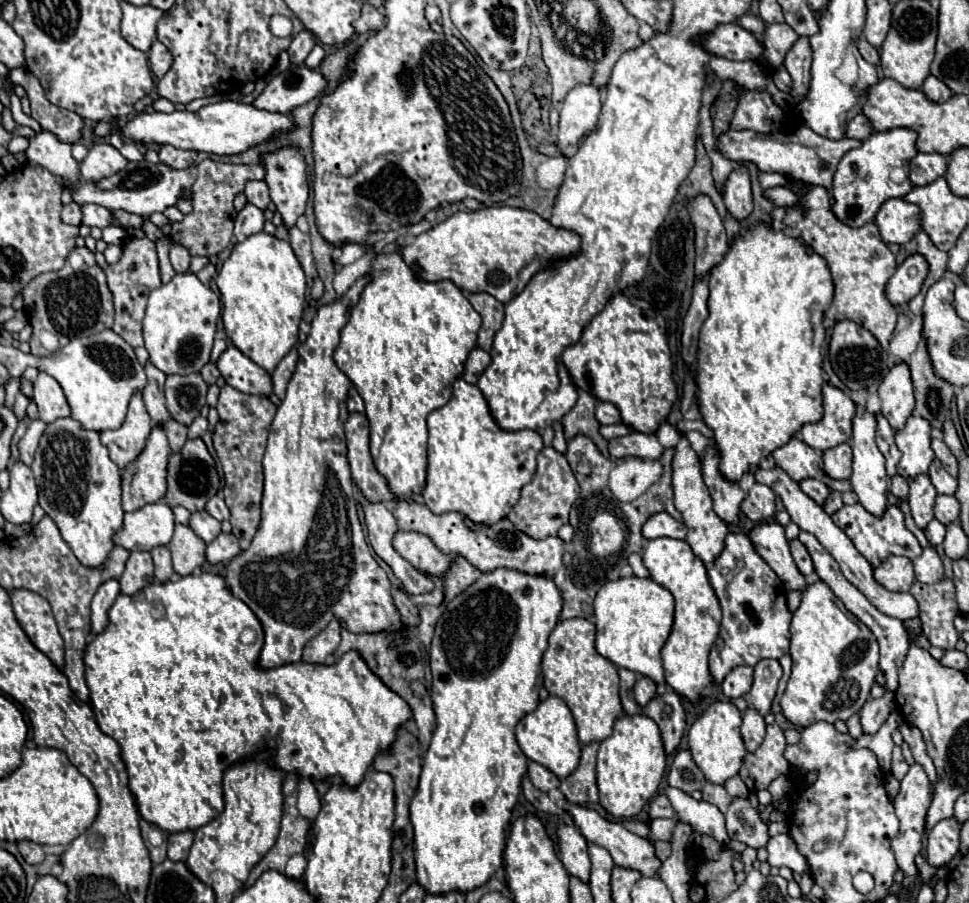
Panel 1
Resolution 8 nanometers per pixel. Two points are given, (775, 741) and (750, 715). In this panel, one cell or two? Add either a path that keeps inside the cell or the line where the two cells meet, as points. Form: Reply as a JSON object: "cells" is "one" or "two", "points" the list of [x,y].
{"cells":"two","points":[[748,752],[755,751],[761,745],[761,742],[763,742],[763,740],[765,739],[766,727],[768,725]]}

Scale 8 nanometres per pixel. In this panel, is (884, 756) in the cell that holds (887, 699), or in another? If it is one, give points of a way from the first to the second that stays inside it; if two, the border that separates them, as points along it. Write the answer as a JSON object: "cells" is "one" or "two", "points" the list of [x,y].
{"cells":"two","points":[[864,735],[876,734],[881,729],[881,726],[883,726],[883,724],[889,719],[889,716],[894,711],[897,710]]}

